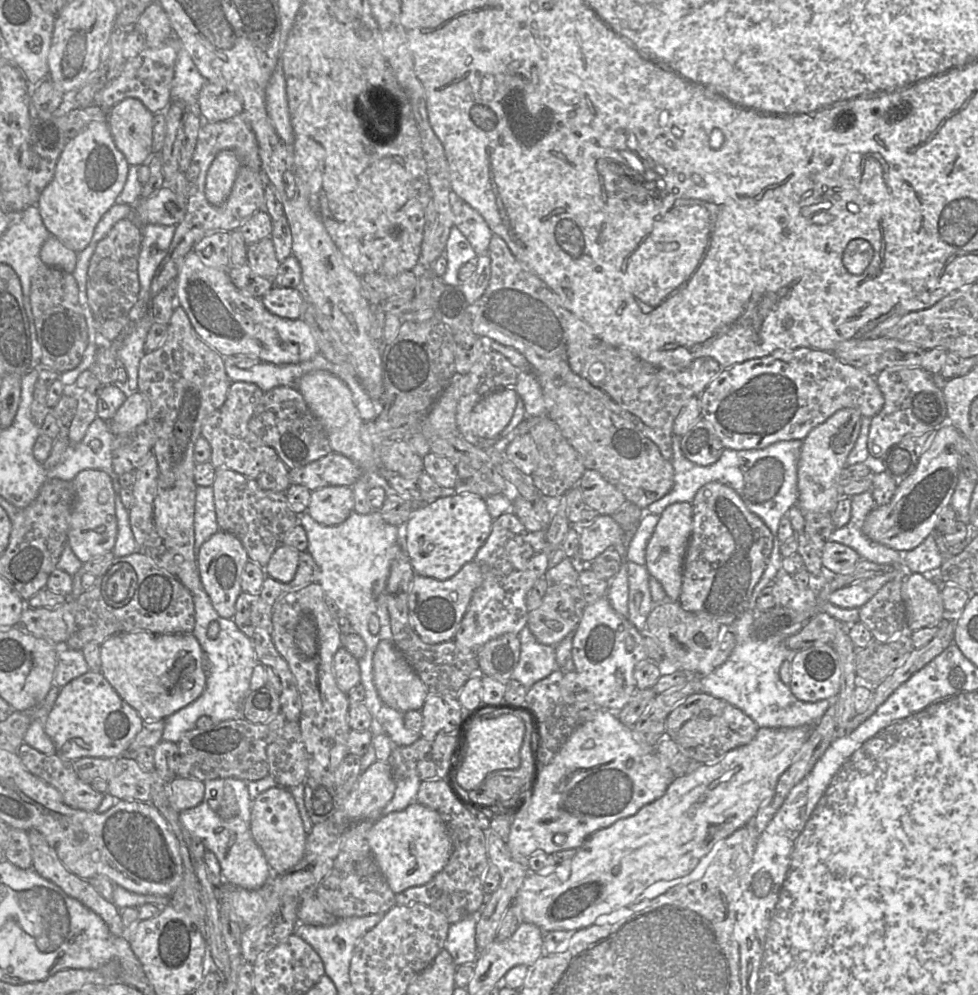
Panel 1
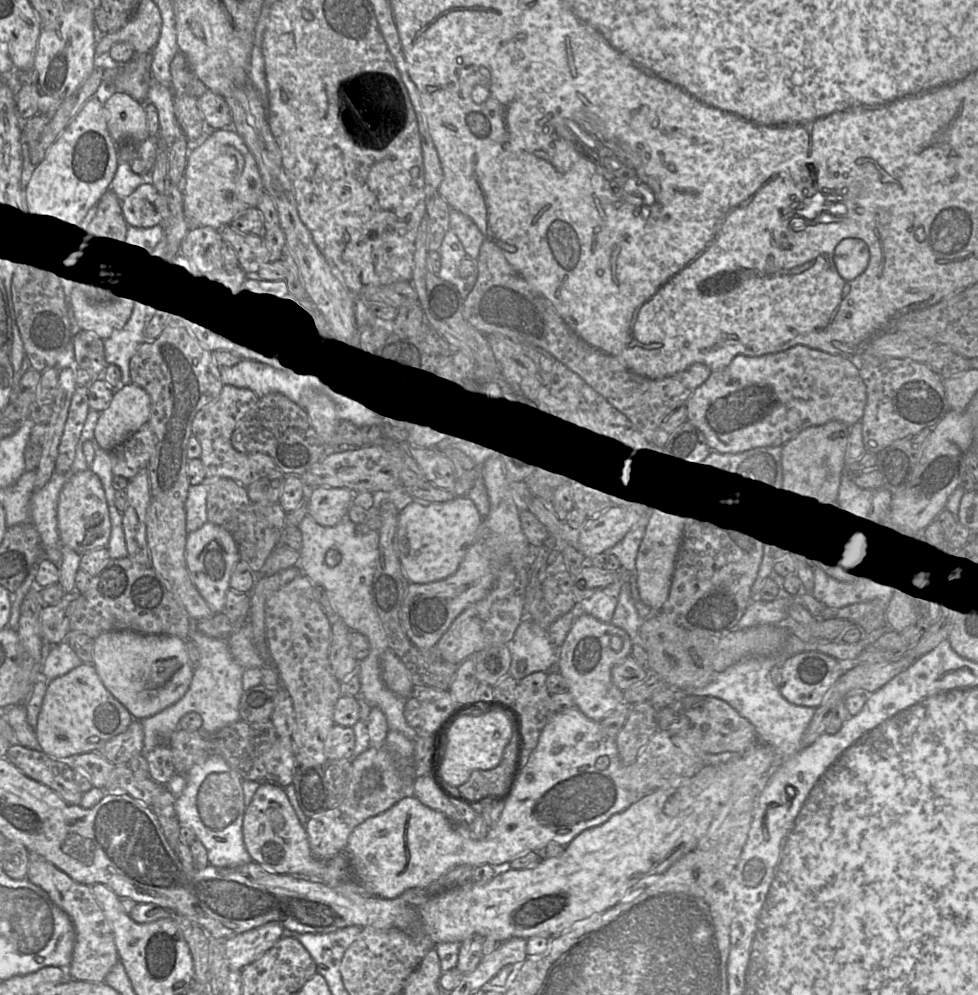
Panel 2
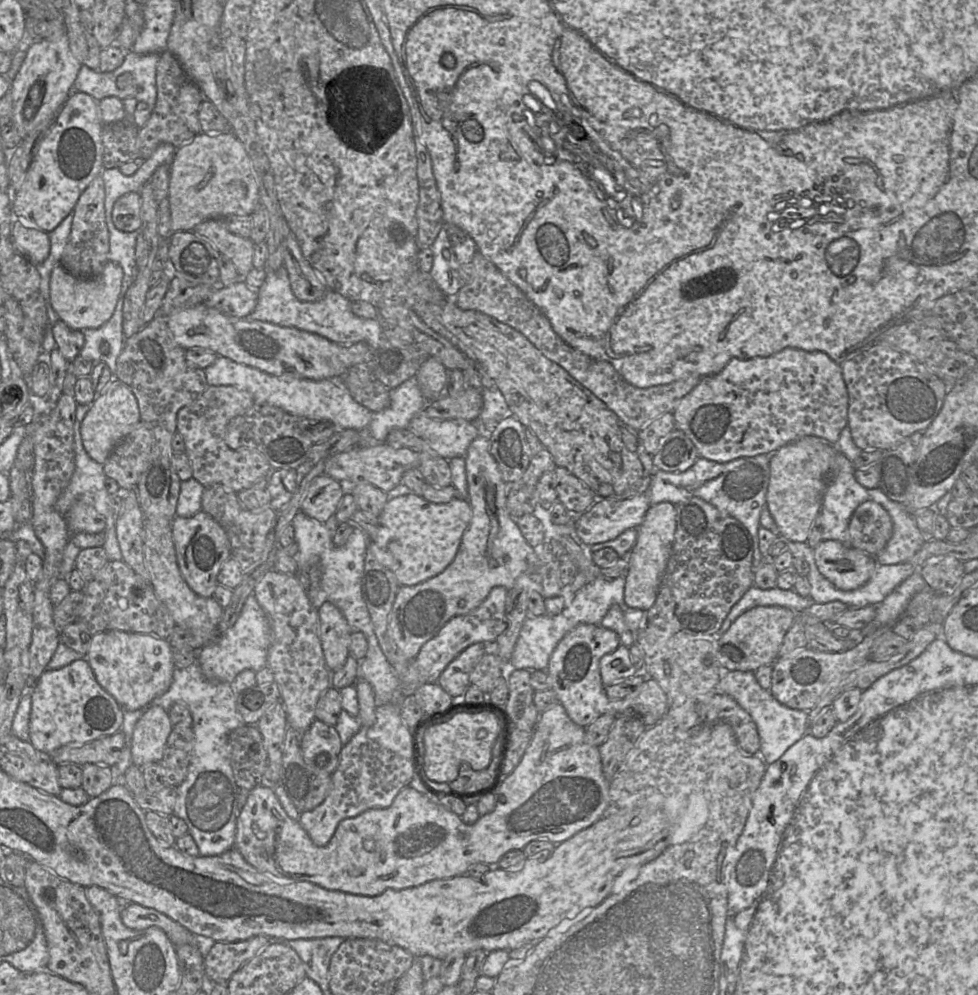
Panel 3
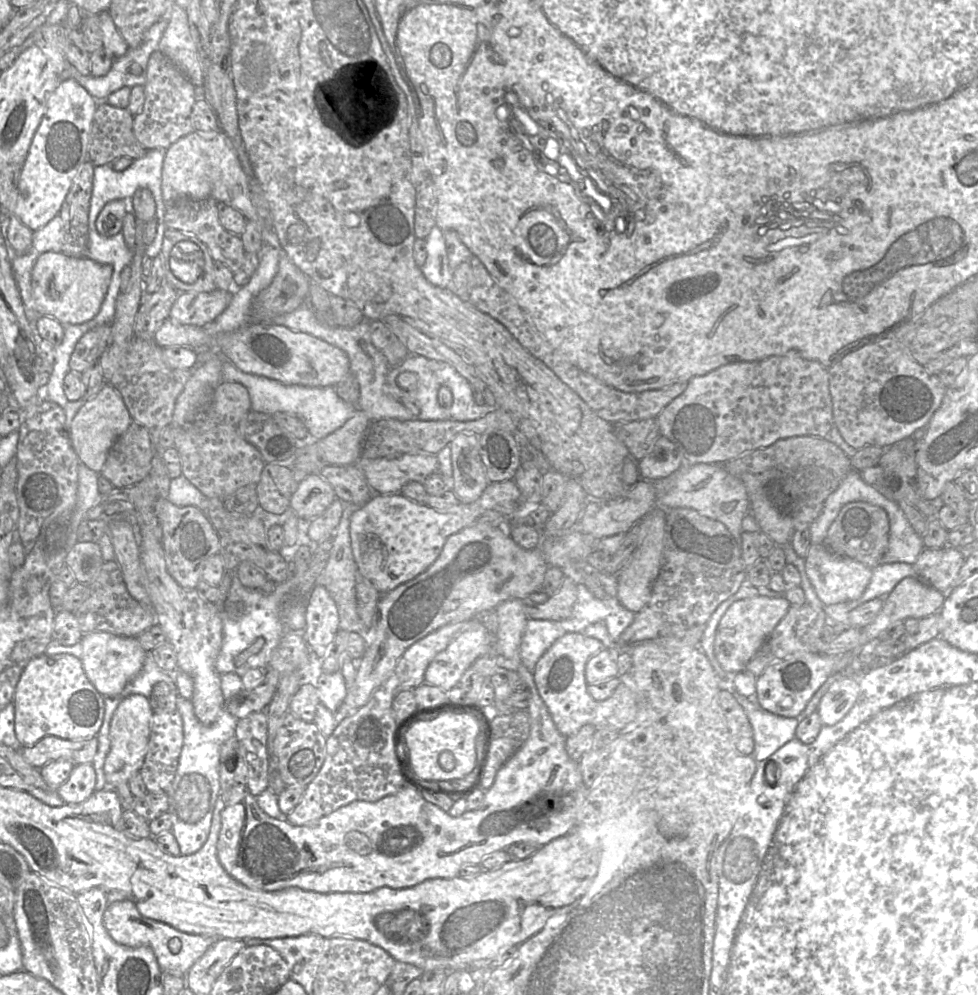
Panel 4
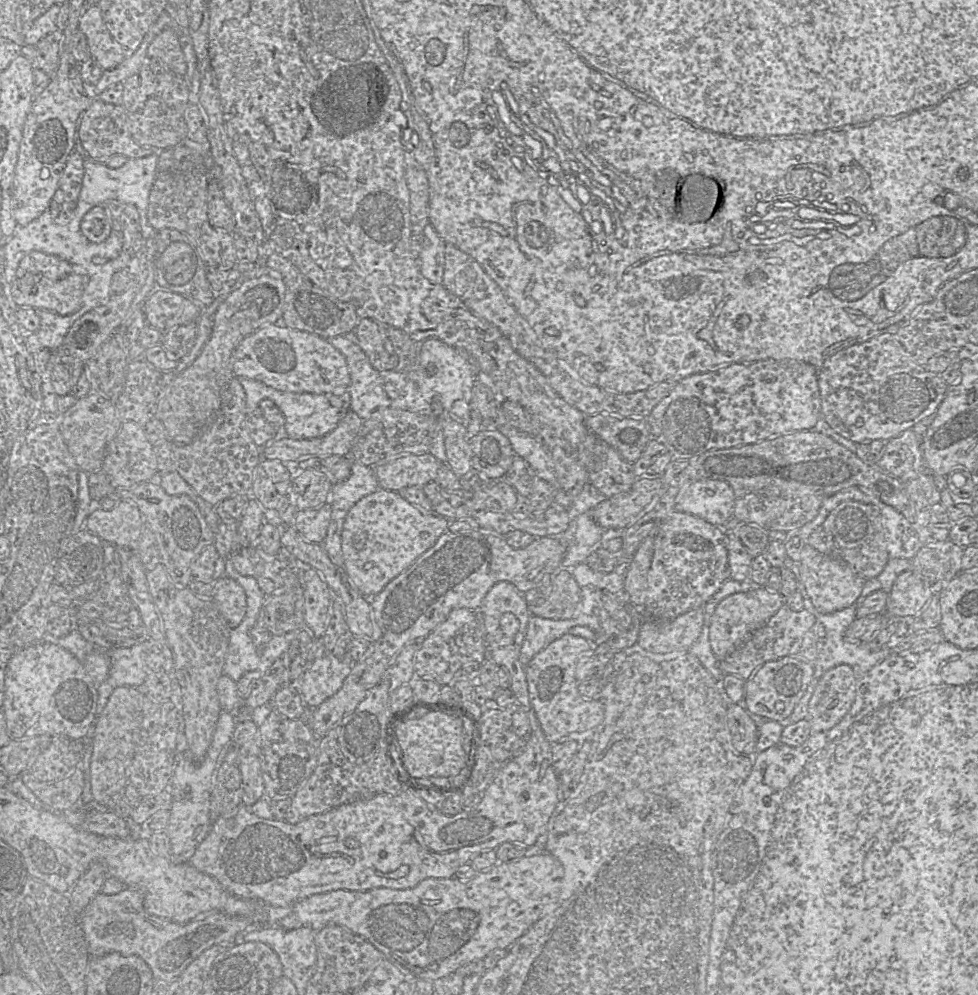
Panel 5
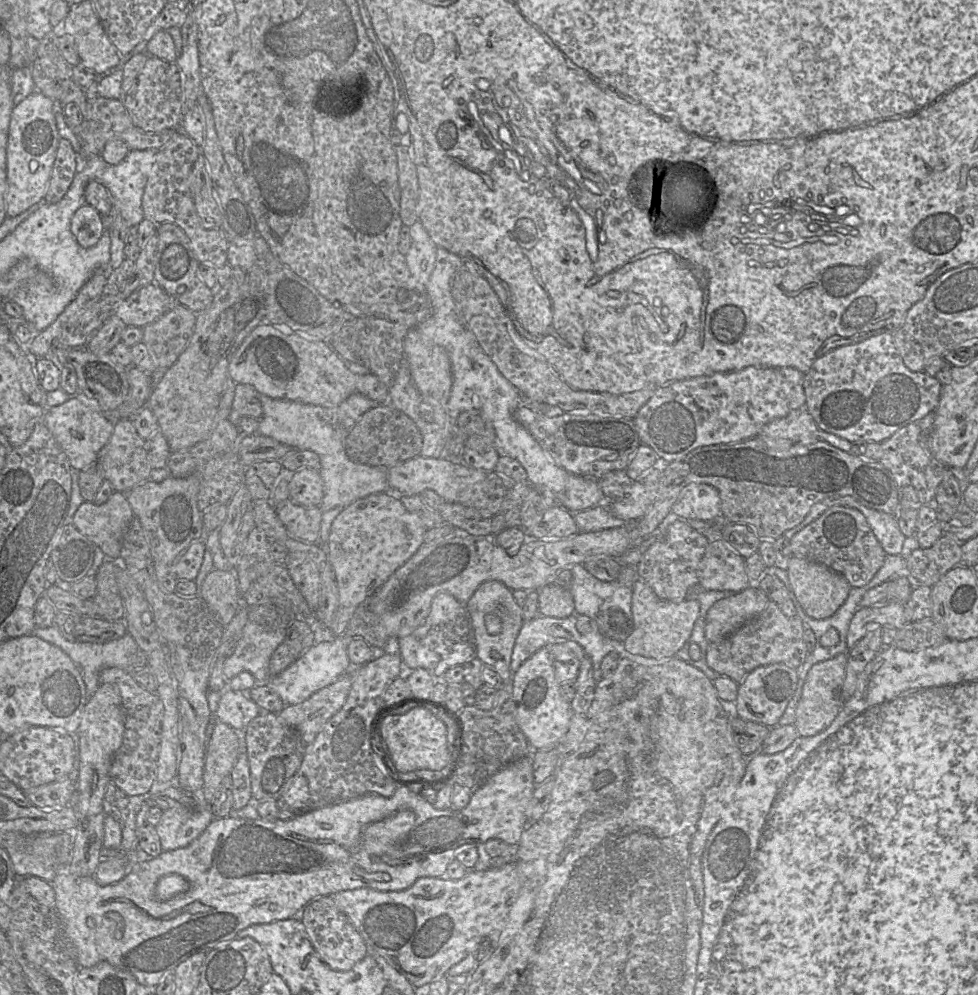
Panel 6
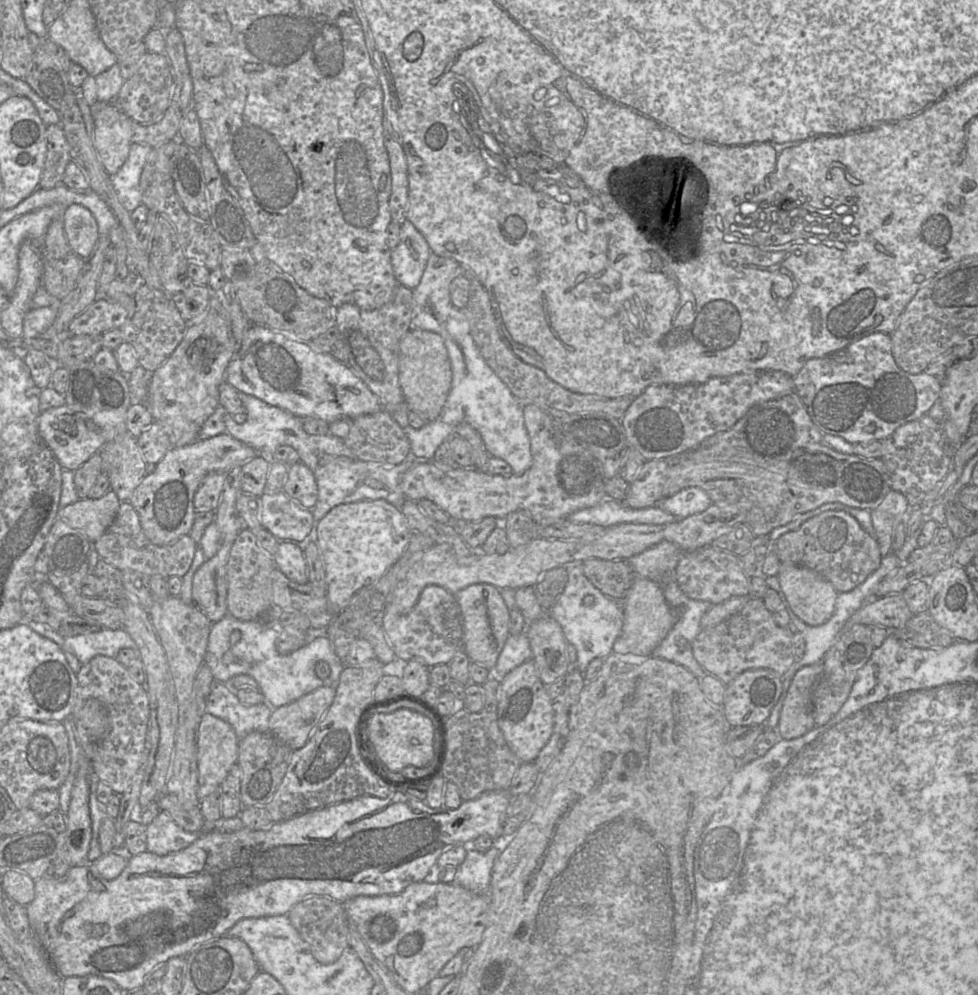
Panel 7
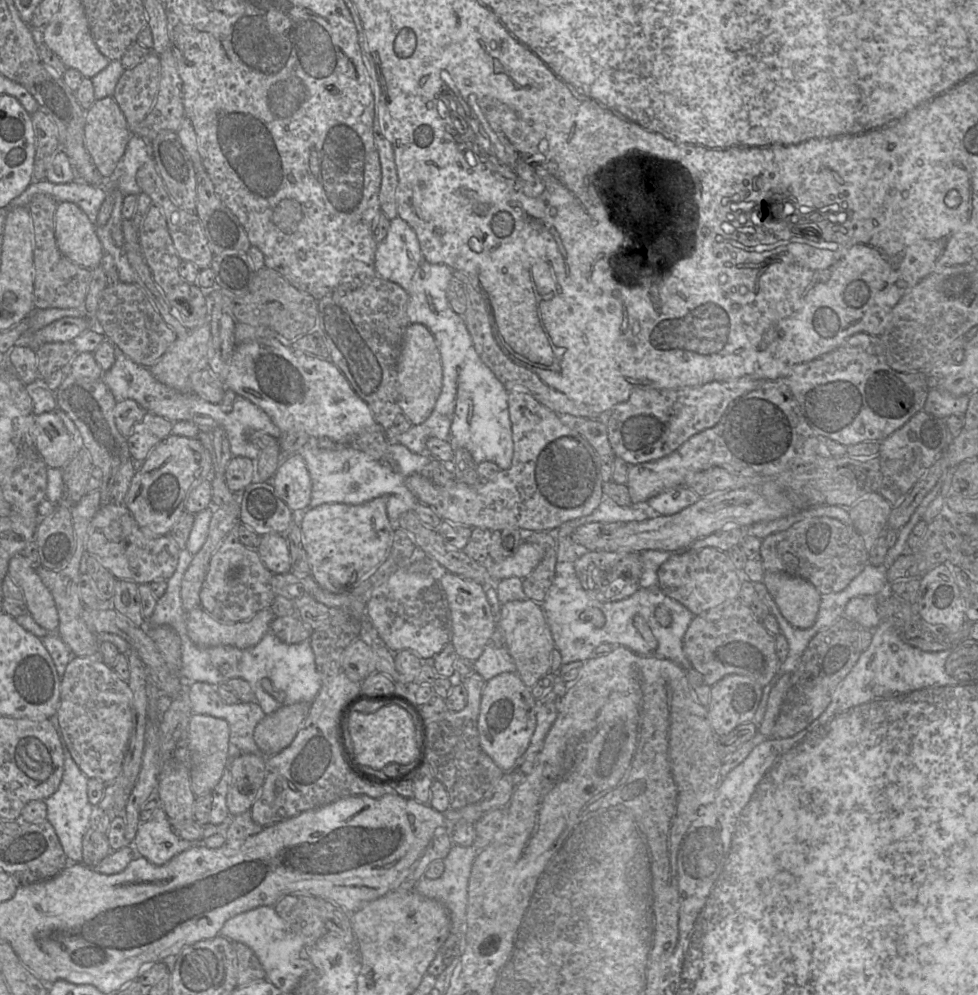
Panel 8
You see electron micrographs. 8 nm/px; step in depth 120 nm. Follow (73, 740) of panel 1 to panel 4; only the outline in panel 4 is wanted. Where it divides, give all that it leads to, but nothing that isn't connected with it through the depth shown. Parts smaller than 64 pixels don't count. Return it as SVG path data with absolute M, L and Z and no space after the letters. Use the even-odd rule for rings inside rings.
M42 654L32 659L20 676L12 704L15 735L21 747L31 747L47 736L70 740L95 737L101 728L105 712L104 697L87 678L81 660L70 654Z

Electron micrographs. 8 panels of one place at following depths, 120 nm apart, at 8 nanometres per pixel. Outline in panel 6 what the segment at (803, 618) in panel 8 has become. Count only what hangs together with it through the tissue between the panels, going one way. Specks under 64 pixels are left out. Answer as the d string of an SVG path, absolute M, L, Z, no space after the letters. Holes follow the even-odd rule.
M794 556L789 560L787 572L796 599L805 613L816 620L833 616L845 603L852 588L844 577L826 566Z

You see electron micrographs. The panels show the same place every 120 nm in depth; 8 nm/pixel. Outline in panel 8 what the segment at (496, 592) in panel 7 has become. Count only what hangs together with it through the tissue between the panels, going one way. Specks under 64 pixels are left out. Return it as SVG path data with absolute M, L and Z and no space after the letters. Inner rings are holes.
M451 572L439 574L438 582L445 593L450 611L450 643L459 657L474 662L481 656L497 628L497 618L487 600L484 586Z

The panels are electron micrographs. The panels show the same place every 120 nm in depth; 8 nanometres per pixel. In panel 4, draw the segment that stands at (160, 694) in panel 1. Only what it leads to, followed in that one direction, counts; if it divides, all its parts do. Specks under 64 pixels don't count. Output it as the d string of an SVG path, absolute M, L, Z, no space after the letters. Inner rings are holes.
M103 631L83 634L81 643L84 672L103 697L119 695L126 684L141 671L148 653L136 637L124 637Z

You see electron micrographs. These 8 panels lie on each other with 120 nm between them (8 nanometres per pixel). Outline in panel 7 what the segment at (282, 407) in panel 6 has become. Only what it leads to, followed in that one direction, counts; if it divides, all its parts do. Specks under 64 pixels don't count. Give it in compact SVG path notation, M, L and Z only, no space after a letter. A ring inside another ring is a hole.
M240 393L239 396L245 407L247 418L245 422L237 423L231 414L226 413L224 416L226 433L254 448L258 456L270 458L270 460L272 453L279 446L287 445L295 449L301 462L310 468L317 482L318 499L314 508L308 509L314 515L316 523L340 504L384 499L395 507L401 508L407 500L401 489L403 474L415 465L429 461L411 453L398 465L362 461L350 451L343 439L330 434L310 435L303 428L303 418L269 405L253 395Z

